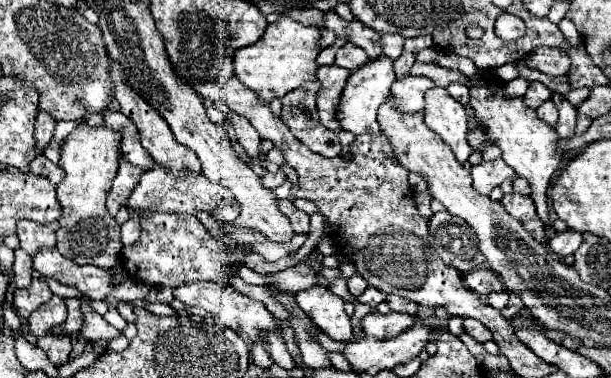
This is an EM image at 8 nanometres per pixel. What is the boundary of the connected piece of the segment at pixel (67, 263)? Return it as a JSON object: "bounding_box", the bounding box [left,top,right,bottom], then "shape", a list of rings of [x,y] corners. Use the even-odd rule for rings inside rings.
{"bounding_box":[33,248,113,300],"shape":[[[41,248],[33,254],[33,268],[45,276],[55,278],[61,284],[75,286],[91,300],[105,300],[113,290],[111,270],[99,270],[97,266],[79,266],[66,258],[57,248]]]}

